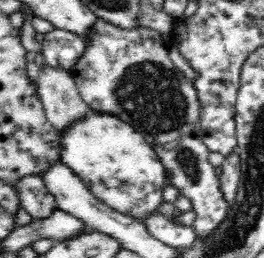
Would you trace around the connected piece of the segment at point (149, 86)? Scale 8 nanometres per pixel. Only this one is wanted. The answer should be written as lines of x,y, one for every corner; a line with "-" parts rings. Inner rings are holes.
96,17
85,42
85,52
70,69
81,98
94,112
114,115
145,137
166,166
170,184
179,190
180,195
192,200
193,211
197,214
193,224
197,238
208,239
218,231
222,221
226,221
229,207
220,190
216,167
209,162
211,152
201,136
201,105
196,88
170,60
170,45
164,43
160,33
150,28
122,29
101,17

